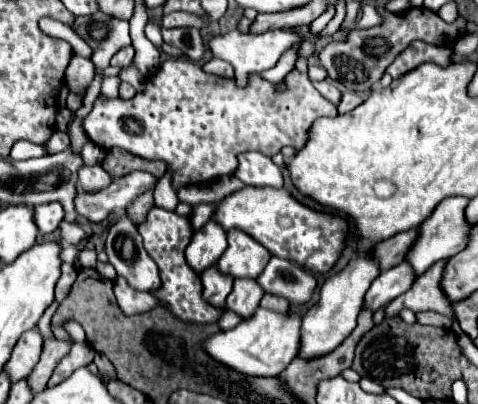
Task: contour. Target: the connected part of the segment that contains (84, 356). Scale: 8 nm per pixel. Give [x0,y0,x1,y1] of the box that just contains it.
[49,343,95,385]

